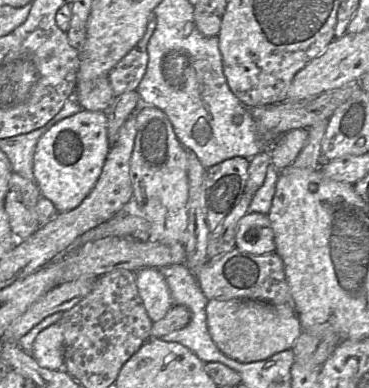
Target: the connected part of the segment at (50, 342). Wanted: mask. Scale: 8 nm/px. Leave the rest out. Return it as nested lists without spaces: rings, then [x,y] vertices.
[[[59,322],[48,326],[37,335],[32,354],[41,367],[50,370],[64,368],[64,336]]]

